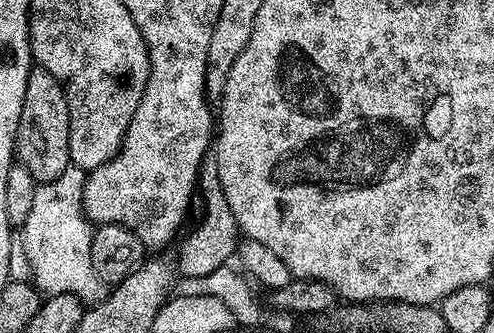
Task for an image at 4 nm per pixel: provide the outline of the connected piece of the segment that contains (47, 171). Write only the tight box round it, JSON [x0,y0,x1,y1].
[16,65,71,184]

